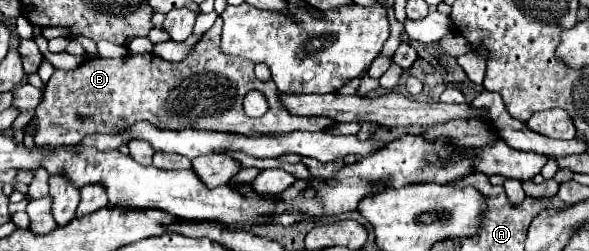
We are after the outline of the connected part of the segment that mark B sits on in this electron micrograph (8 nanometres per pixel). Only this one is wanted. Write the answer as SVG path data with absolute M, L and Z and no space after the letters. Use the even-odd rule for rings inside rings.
M221 19L215 21L215 25L197 41L197 45L189 51L189 55L181 63L171 63L165 59L159 59L151 53L143 55L125 55L119 59L101 59L93 57L87 59L81 67L75 71L55 71L51 79L47 81L47 97L39 103L35 109L35 117L31 123L25 125L23 133L31 135L37 147L59 147L65 145L61 139L83 139L87 133L109 133L117 131L121 127L127 127L135 121L149 121L161 129L211 129L211 131L233 131L241 135L261 135L261 133L289 133L289 131L323 131L333 123L329 117L301 117L301 115L289 115L281 103L281 93L277 91L273 81L259 81L253 73L253 63L247 59L233 59L221 53L219 49L219 37L221 37ZM251 89L261 91L265 97L269 109L263 117L251 119L243 111L243 97ZM59 123L71 125L69 137L61 133Z

